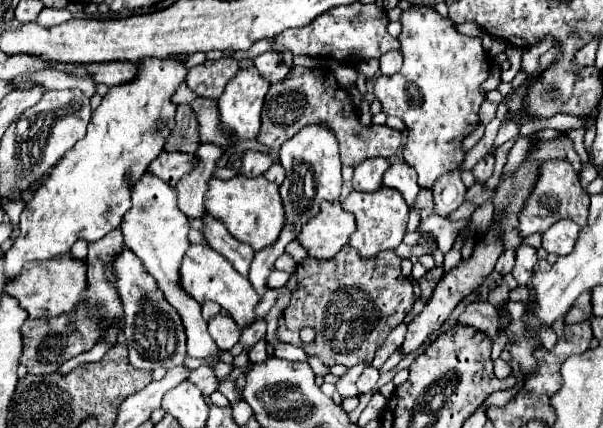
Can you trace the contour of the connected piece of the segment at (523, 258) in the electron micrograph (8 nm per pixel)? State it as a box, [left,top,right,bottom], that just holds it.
[511,245,537,285]

